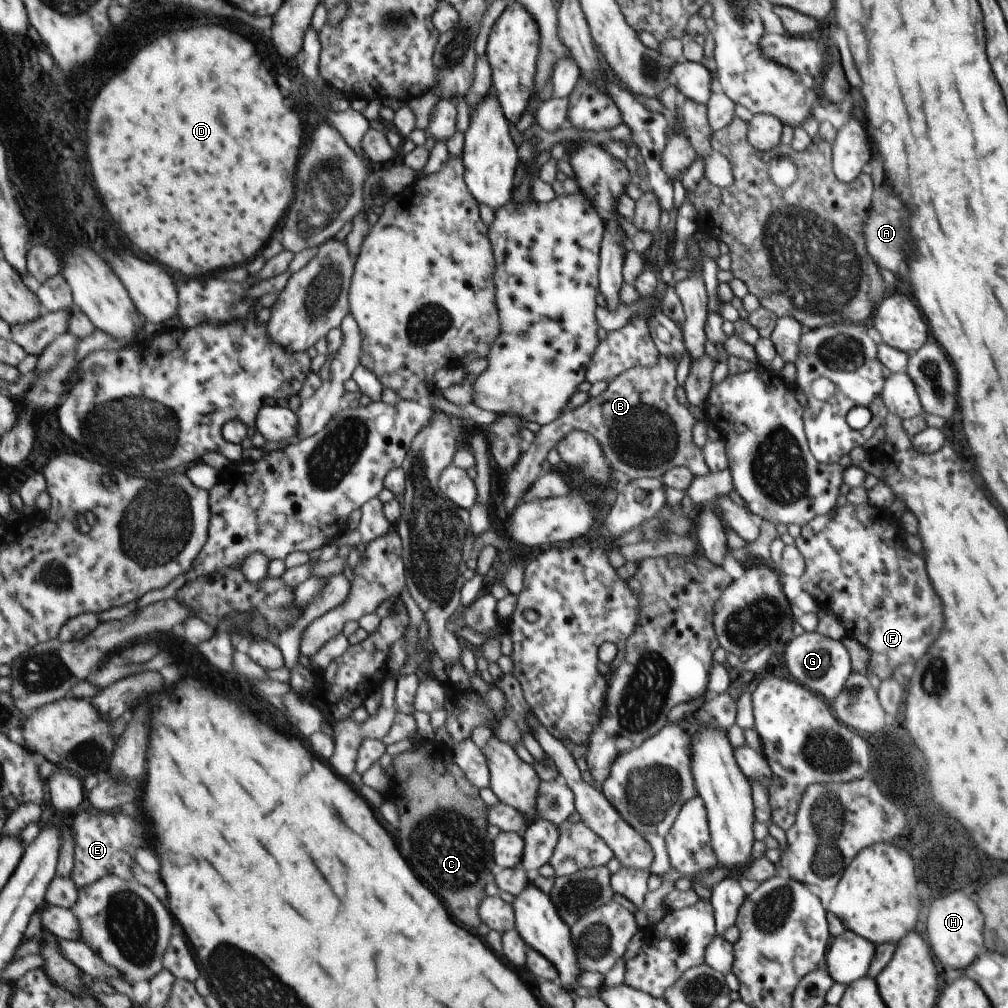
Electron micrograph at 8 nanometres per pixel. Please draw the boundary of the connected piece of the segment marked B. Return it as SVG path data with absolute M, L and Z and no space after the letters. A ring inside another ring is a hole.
M660 354L652 367L624 370L608 382L606 389L588 399L576 409L563 412L549 424L541 425L533 440L524 446L519 462L507 473L503 504L507 514L522 501L526 488L542 474L541 462L555 449L558 442L571 431L594 435L605 452L606 461L614 470L631 479L653 477L660 479L666 470L686 466L693 476L709 472L702 450L693 441L693 416L685 405L675 400L675 359Z

